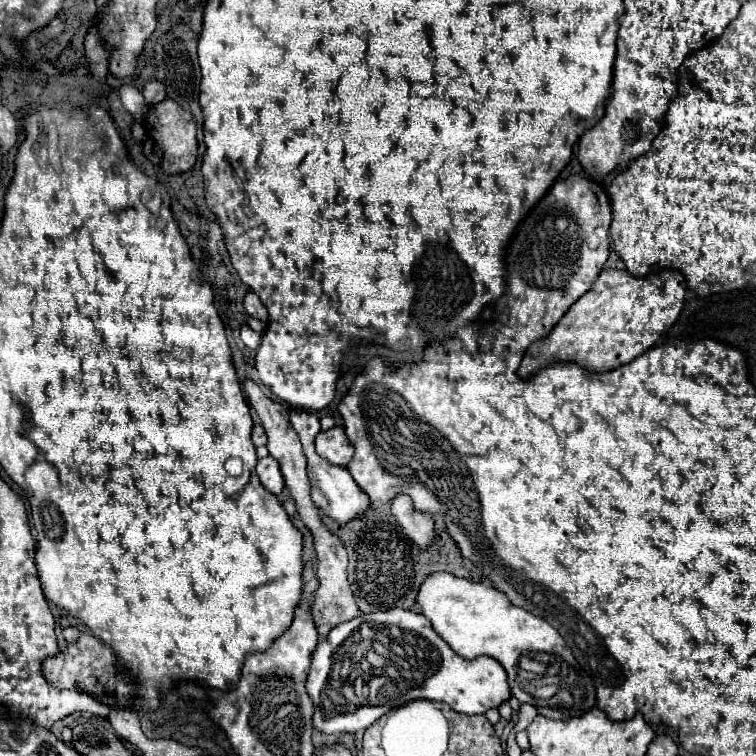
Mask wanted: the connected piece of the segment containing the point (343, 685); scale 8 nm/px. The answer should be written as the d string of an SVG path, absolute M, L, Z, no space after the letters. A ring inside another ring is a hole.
M404 608L362 614L332 628L330 636L326 636L326 640L320 640L312 652L306 692L314 702L312 726L316 732L328 736L366 730L386 712L420 698L446 702L452 710L462 714L484 714L488 708L498 708L500 702L510 698L506 672L494 658L478 656L476 660L464 660L432 630L430 622L422 614L414 614ZM368 652L376 652L376 672L372 668L364 668L370 664L366 658Z

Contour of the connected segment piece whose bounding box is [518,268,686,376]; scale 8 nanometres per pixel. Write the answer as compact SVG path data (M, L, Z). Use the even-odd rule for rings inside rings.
M618 268L602 270L598 280L592 284L592 288L570 306L568 314L556 324L556 328L544 340L538 340L530 346L530 350L526 352L526 358L530 358L530 362L522 362L518 374L530 376L534 370L546 366L548 360L578 362L580 366L596 372L604 372L606 368L608 370L618 368L620 364L626 364L636 356L644 354L648 348L652 348L656 340L662 336L662 332L666 332L678 320L684 308L684 296L686 296L686 278L678 270L664 268L660 272L640 278L632 276L628 270L618 270Z

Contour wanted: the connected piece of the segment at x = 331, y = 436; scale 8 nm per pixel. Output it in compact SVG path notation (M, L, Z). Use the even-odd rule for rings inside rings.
M340 426L320 432L316 438L316 452L330 464L346 466L354 454L354 446Z

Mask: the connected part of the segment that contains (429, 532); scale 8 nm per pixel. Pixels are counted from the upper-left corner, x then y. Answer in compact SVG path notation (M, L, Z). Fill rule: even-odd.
M402 494L392 500L392 514L406 536L410 536L410 540L418 544L418 548L430 548L430 536L434 536L432 516L414 510L410 498Z

